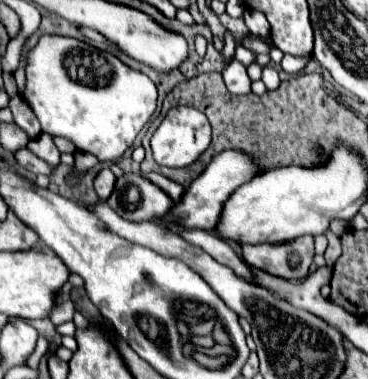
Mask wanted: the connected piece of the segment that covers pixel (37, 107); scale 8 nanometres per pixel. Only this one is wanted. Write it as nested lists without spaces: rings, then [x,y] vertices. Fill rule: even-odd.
[[[50,34],[40,36],[38,44],[28,52],[26,88],[22,96],[36,114],[42,132],[68,138],[76,144],[78,150],[92,152],[100,162],[120,158],[134,144],[138,132],[144,128],[144,124],[156,110],[156,86],[146,74],[128,68],[114,54],[98,50],[88,42]]]

